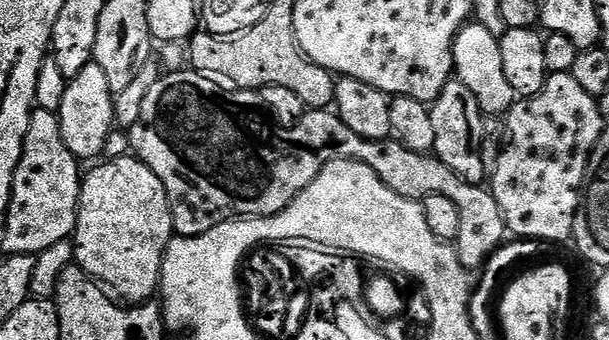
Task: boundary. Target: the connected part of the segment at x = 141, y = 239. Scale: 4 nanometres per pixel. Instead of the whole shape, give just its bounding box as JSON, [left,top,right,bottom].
[72,155,175,303]

